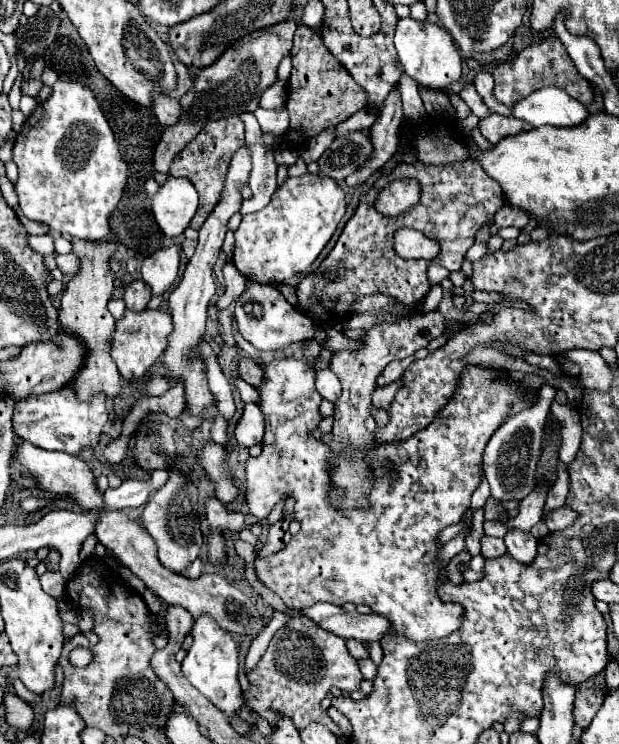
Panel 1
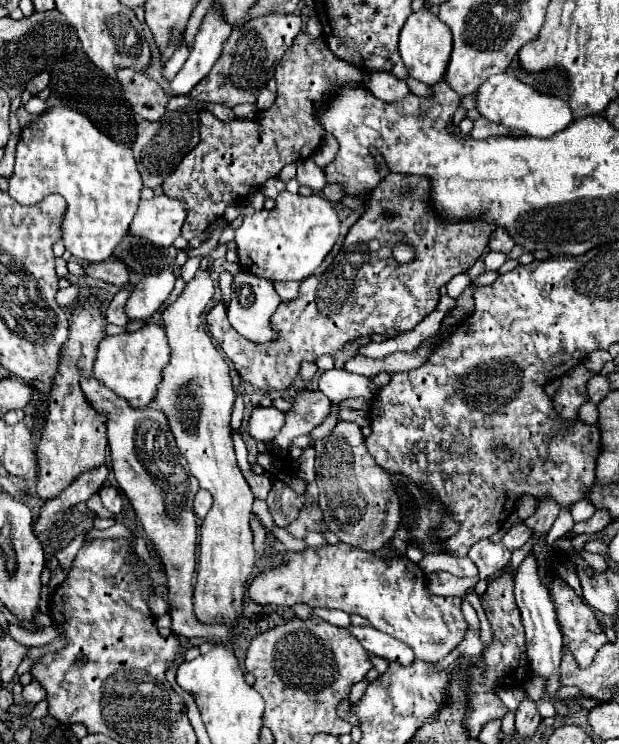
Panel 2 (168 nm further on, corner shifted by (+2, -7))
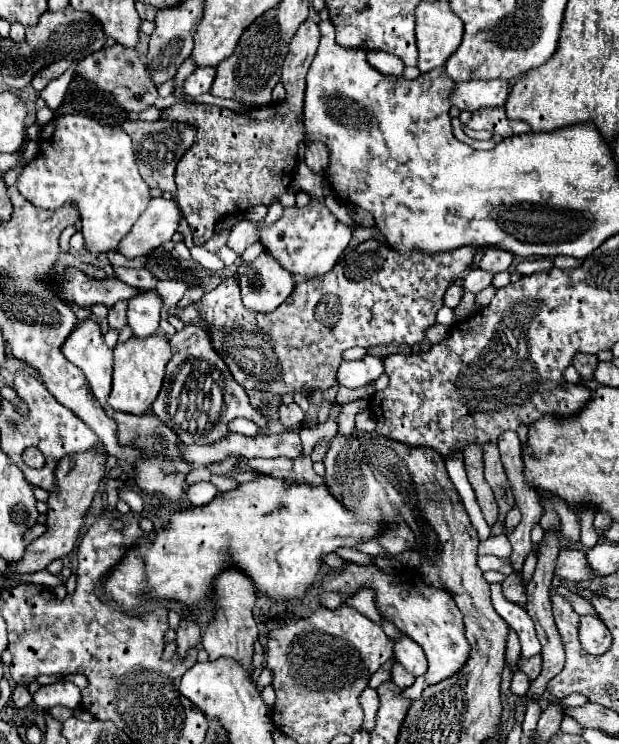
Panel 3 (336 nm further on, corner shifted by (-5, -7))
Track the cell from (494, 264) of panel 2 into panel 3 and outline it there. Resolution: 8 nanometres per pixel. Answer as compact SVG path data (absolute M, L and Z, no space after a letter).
M473 268L469 272L469 276L465 278L465 282L463 282L463 288L465 290L471 290L473 294L477 294L483 288L487 288L491 284L491 280L493 280L493 274L491 272L487 272L483 268Z

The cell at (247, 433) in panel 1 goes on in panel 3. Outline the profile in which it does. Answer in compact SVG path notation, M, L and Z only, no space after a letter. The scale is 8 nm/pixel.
M281 404L279 406L279 422L285 428L295 428L297 424L301 424L305 418L303 410L297 404Z

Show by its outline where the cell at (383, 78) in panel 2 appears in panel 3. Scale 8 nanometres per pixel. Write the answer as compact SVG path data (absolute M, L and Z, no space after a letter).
M367 52L367 62L379 70L383 76L401 76L403 74L403 62L387 52Z

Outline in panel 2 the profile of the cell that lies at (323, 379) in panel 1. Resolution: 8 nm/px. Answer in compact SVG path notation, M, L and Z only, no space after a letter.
M332 368L332 370L324 372L318 380L318 388L332 402L342 402L346 398L356 398L356 396L364 396L366 400L372 400L378 390L378 386L370 378L348 372L344 368L340 368L340 370Z

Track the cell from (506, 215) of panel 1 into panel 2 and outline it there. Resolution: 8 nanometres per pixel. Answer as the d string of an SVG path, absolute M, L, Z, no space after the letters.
M494 230L490 236L490 242L488 242L488 248L492 252L508 254L514 248L514 242L512 242L512 238L508 238L508 234L504 234L504 230Z

